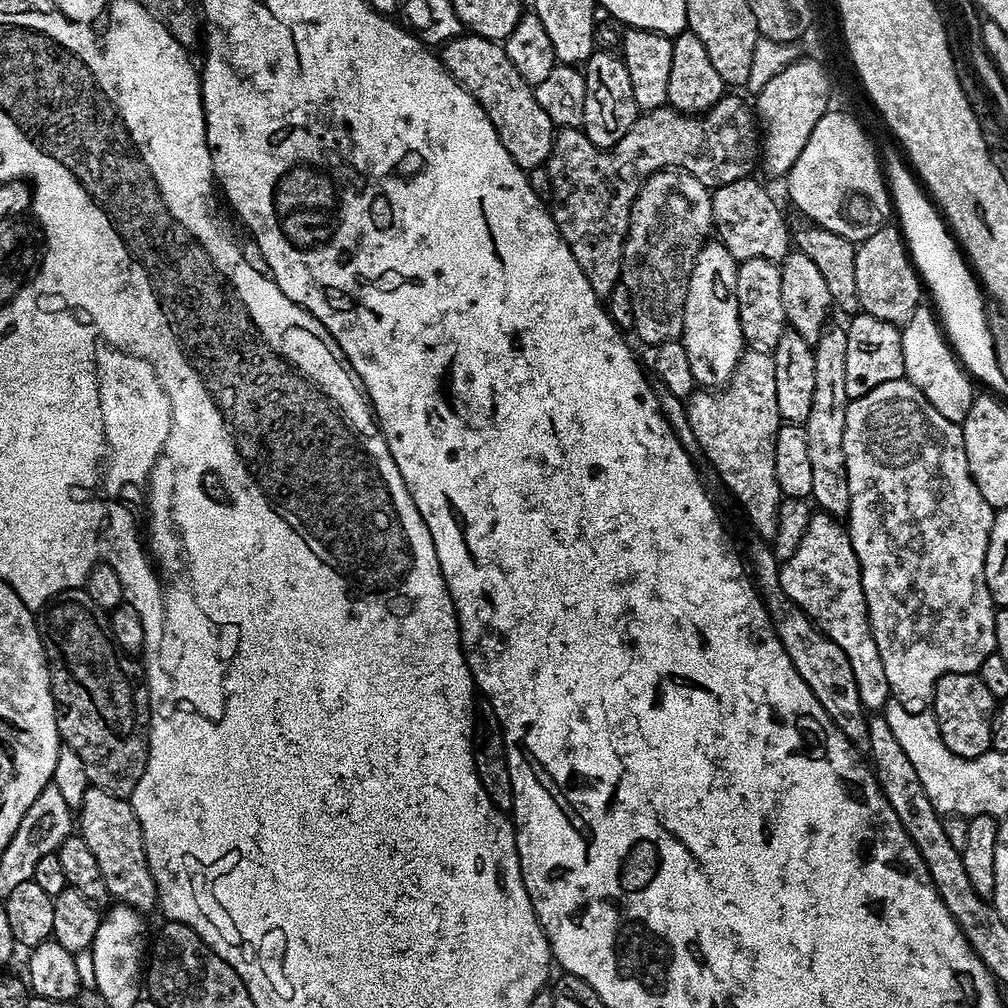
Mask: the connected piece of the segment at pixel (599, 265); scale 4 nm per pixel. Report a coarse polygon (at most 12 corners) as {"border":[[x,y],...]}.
{"border":[[754,112],[637,115],[613,148],[553,135],[550,211],[586,282],[622,280],[630,214],[661,170],[705,188],[758,168]]}

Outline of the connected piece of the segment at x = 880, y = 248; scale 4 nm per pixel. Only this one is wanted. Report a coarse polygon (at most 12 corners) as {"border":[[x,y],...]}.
{"border":[[899,227],[856,244],[860,312],[906,325],[922,279]]}

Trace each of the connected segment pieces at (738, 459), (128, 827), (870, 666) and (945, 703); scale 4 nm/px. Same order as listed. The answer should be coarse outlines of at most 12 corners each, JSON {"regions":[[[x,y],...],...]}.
{"regions":[[[771,351],[687,397],[700,452],[759,539],[778,530]],[[88,787],[78,835],[109,897],[157,907],[142,830],[128,800]],[[813,511],[780,585],[854,666],[865,709],[890,682],[858,554]],[[979,675],[938,678],[942,742],[973,760],[991,749],[994,701]]]}

